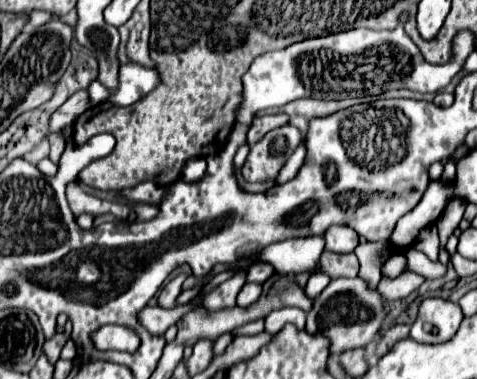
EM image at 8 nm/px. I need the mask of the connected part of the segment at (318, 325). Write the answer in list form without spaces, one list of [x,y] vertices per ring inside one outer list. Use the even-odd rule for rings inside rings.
[[[337,278],[331,280],[329,286],[313,300],[313,308],[307,312],[305,332],[325,336],[329,340],[331,356],[339,356],[349,348],[367,346],[381,328],[383,318],[385,310],[379,292],[367,290],[361,278]]]

